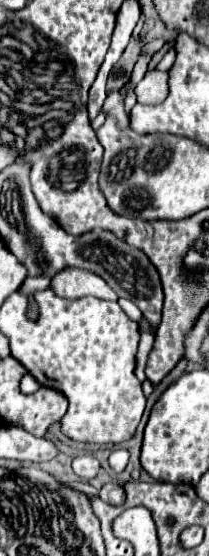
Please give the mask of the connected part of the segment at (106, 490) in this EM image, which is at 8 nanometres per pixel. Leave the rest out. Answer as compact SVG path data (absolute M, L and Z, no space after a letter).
M115 482L103 484L103 488L101 488L101 500L107 502L107 504L113 504L113 506L121 506L125 502L125 490L123 490L123 486L115 484Z

